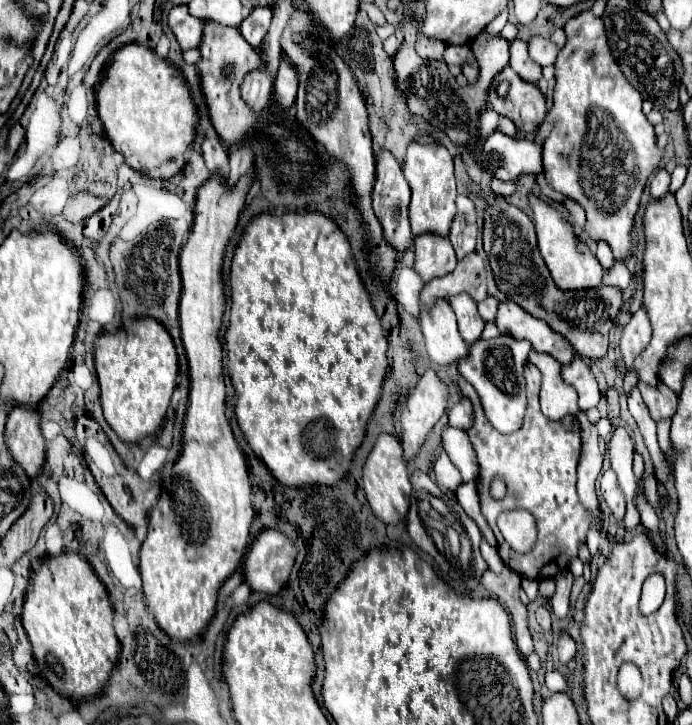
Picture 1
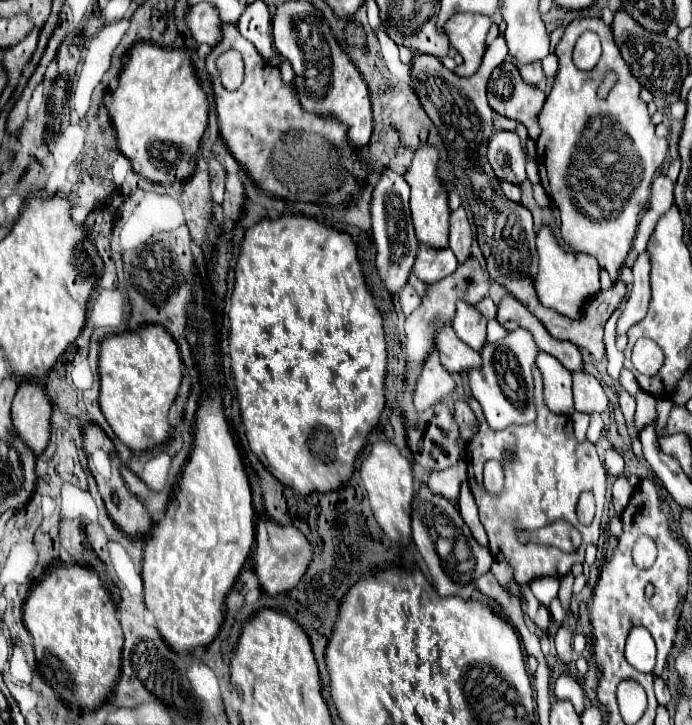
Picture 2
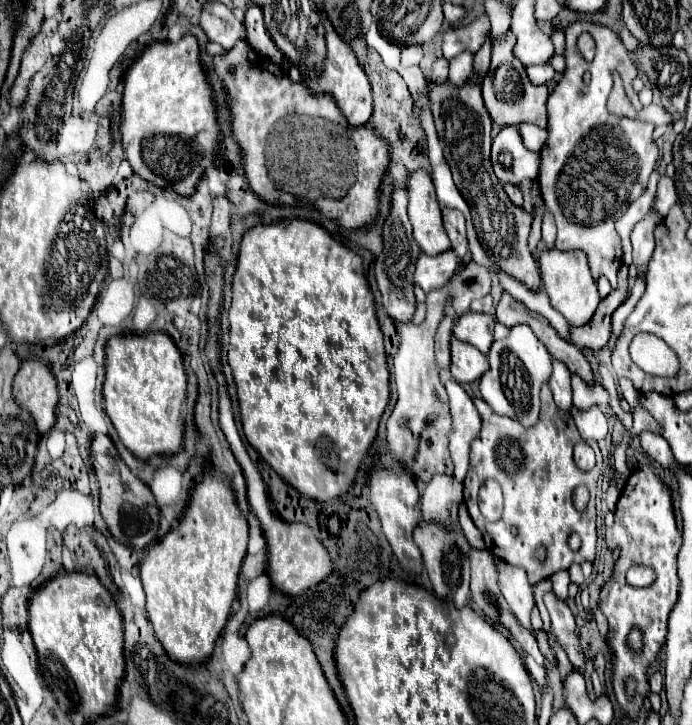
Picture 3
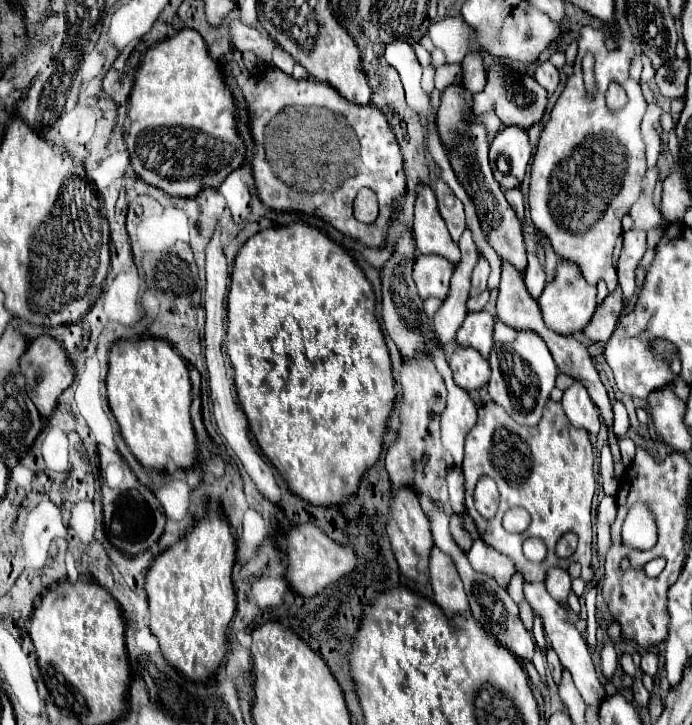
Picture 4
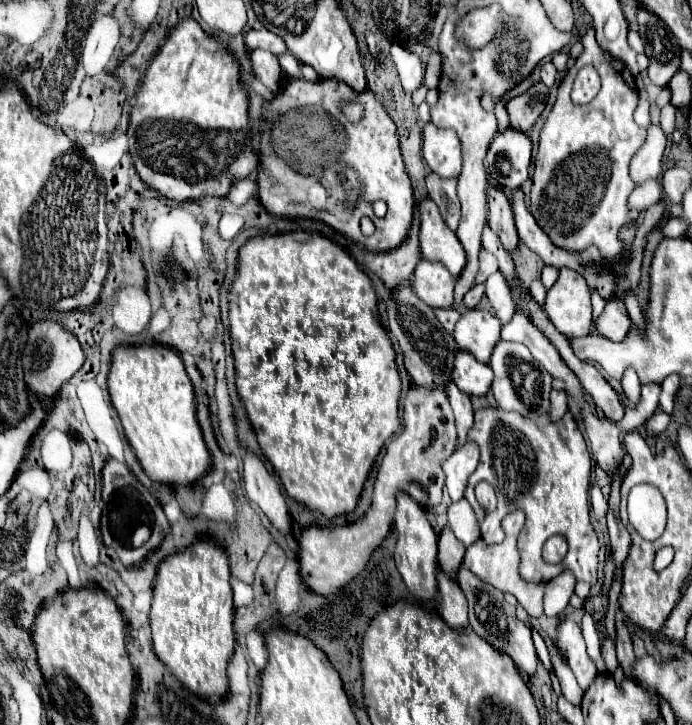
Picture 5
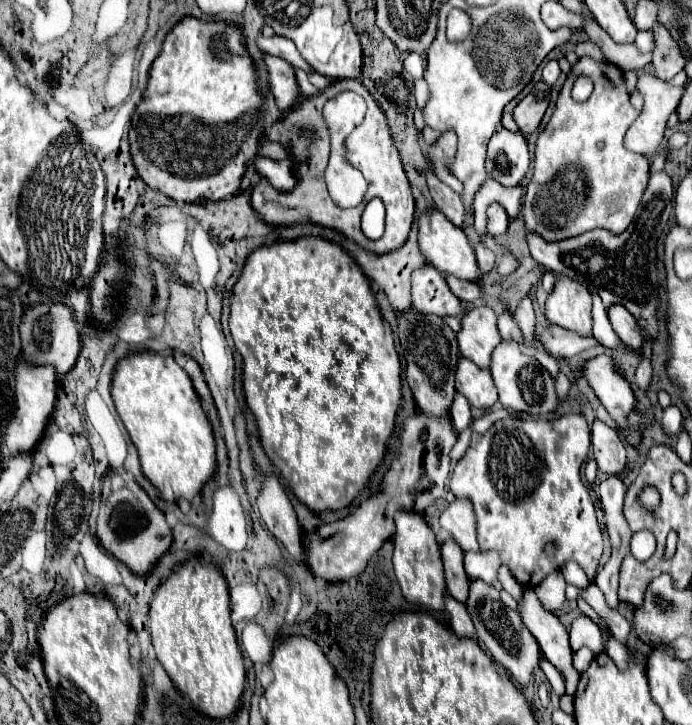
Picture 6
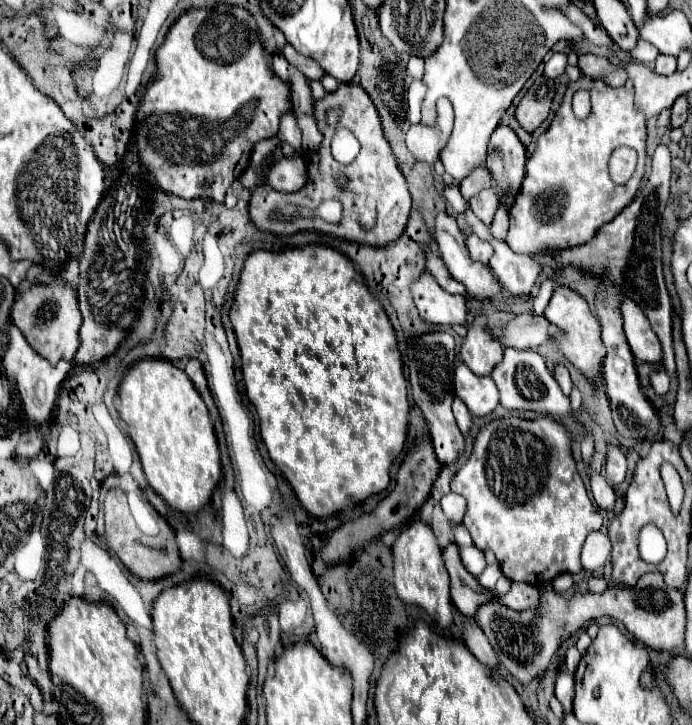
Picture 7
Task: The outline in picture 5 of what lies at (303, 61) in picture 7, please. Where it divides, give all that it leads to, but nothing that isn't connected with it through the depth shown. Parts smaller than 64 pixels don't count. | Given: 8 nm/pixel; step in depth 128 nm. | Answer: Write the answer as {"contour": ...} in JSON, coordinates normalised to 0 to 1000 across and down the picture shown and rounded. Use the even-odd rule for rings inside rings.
{"contour":[[[361,41],[358,50],[355,50],[355,63],[358,63],[361,69],[379,66],[379,69],[387,69],[387,72],[393,72],[393,74],[399,74],[399,77],[416,72],[413,58],[410,58],[405,50],[393,47],[390,41]]]}

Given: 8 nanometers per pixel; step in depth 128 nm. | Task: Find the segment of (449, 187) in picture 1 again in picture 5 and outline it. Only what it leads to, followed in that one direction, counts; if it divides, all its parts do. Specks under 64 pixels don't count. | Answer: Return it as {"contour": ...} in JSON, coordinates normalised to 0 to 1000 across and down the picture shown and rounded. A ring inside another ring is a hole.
{"contour":[[[610,276],[607,284],[607,345],[618,359],[639,361],[647,375],[662,383],[673,367],[673,348],[659,326],[636,298],[624,276]]]}

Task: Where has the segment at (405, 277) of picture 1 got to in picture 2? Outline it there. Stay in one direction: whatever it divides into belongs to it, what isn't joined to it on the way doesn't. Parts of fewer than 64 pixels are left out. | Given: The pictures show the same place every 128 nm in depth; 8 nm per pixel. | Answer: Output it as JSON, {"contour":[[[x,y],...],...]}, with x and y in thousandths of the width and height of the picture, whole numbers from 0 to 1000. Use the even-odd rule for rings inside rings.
{"contour":[[[587,392],[587,397],[578,403],[575,414],[578,414],[581,428],[584,428],[587,436],[590,436],[592,430],[598,430],[598,428],[607,422],[607,408],[601,406],[601,400],[598,400],[592,392]]]}

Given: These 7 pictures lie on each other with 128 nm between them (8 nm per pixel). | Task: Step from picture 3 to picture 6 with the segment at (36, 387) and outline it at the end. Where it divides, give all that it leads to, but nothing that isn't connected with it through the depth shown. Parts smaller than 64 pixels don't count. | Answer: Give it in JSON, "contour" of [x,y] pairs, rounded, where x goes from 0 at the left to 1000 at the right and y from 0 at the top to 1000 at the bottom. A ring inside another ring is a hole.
{"contour":[[[52,419],[32,433],[29,447],[32,488],[43,502],[75,502],[84,510],[84,519],[92,519],[113,497],[116,488],[116,461],[104,436],[104,428],[95,419]]]}

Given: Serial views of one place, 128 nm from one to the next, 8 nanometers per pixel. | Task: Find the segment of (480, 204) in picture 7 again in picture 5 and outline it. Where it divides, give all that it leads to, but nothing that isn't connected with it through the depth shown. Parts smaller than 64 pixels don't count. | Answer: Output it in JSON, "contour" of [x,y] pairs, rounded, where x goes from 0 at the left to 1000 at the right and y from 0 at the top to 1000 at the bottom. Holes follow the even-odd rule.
{"contour":[[[705,259],[705,281],[708,281],[708,295],[705,295],[708,314],[720,323],[725,339],[734,348],[740,348],[749,339],[749,320],[743,312],[737,276],[728,268],[728,262]]]}

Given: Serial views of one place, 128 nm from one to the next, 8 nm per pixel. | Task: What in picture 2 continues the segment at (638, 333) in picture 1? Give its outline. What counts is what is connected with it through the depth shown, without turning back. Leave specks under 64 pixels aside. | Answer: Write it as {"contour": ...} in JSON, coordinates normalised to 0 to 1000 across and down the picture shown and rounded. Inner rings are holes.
{"contour":[[[928,348],[922,359],[913,367],[916,375],[916,389],[913,389],[913,403],[908,414],[896,422],[896,439],[893,439],[893,461],[905,461],[913,447],[925,444],[931,430],[936,428],[939,419],[939,350]]]}

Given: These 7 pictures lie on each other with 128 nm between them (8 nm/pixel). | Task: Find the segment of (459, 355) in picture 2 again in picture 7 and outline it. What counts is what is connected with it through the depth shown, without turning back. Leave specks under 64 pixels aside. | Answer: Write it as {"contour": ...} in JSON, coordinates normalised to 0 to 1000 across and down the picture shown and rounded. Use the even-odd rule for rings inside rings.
{"contour":[[[673,502],[656,510],[656,541],[685,574],[705,574],[720,560],[714,524],[708,519],[688,519]]]}

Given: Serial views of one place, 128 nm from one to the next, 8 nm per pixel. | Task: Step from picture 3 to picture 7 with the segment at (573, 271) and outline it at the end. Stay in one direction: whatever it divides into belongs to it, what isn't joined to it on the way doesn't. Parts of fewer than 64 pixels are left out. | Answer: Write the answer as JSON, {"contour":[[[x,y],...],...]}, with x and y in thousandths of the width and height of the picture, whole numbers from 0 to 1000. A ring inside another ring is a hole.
{"contour":[[[809,394],[801,400],[789,428],[786,428],[786,439],[801,447],[809,461],[803,463],[803,474],[806,474],[806,483],[818,491],[818,497],[841,516],[850,521],[850,527],[861,527],[861,521],[867,519],[870,513],[870,497],[873,497],[873,488],[876,488],[876,480],[873,480],[873,472],[867,466],[867,447],[864,441],[858,439],[850,417],[829,400],[818,397],[818,394]]]}

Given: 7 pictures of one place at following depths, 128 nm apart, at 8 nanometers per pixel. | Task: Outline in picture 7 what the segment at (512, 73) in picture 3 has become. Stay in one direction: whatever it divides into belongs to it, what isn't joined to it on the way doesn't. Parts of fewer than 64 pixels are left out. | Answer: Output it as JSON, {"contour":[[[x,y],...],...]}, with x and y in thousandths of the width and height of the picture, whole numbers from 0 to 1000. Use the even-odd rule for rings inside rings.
{"contour":[[[789,105],[775,108],[772,116],[763,121],[763,127],[757,130],[757,135],[746,149],[746,166],[760,182],[772,182],[792,163],[801,130],[803,119]]]}

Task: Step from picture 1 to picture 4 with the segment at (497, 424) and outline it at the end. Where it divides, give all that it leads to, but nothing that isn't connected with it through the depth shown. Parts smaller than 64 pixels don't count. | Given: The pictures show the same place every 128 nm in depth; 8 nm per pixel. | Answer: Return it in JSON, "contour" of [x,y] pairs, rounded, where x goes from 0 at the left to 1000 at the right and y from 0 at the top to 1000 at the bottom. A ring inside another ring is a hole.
{"contour":[[[749,458],[749,466],[737,474],[714,474],[708,486],[708,508],[711,521],[705,527],[708,549],[723,557],[749,585],[775,588],[783,577],[783,566],[795,541],[801,535],[801,524],[806,519],[806,508],[798,497],[786,472],[769,458]],[[769,469],[769,472],[766,472]]]}

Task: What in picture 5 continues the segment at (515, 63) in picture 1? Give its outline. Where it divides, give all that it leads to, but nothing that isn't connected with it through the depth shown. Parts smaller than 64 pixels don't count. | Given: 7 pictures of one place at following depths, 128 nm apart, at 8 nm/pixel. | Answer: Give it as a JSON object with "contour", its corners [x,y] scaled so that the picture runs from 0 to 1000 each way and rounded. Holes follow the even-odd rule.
{"contour":[[[792,83],[786,91],[783,91],[783,102],[780,102],[780,108],[783,108],[783,113],[795,121],[795,119],[801,119],[801,110],[803,110],[803,94],[801,94],[801,88]]]}

